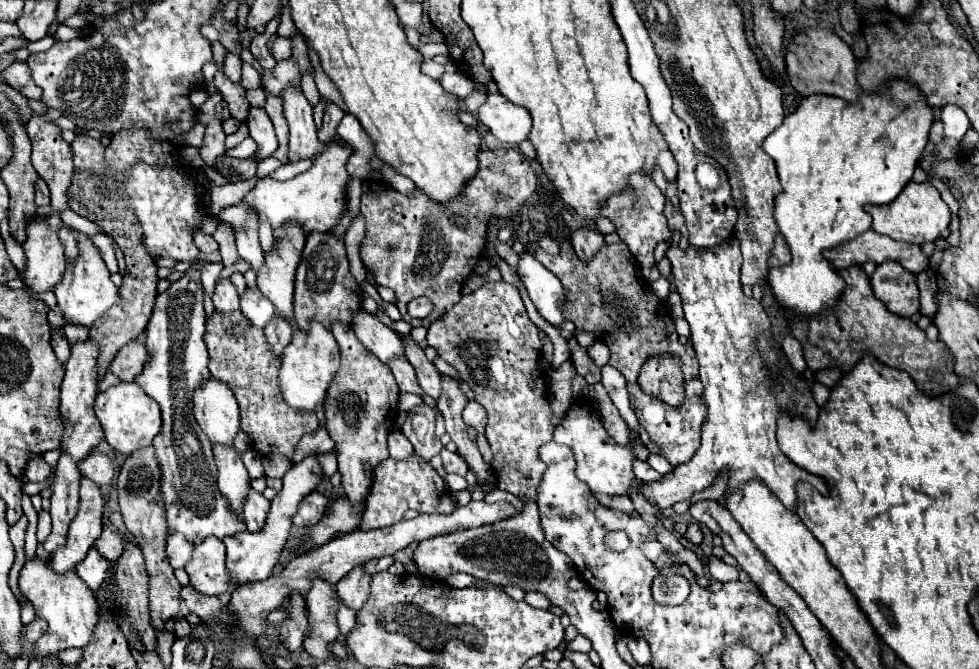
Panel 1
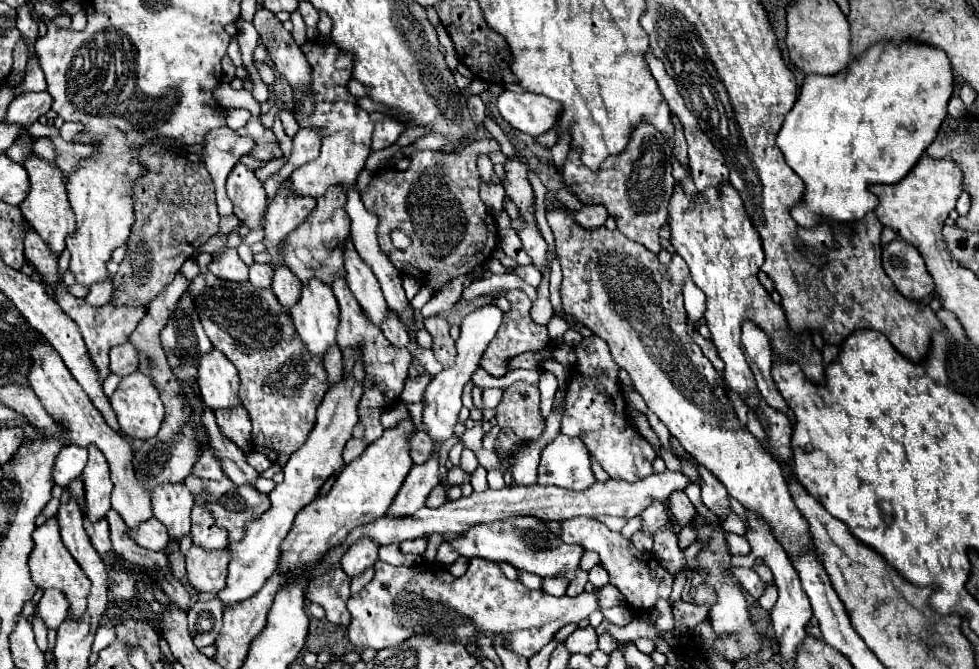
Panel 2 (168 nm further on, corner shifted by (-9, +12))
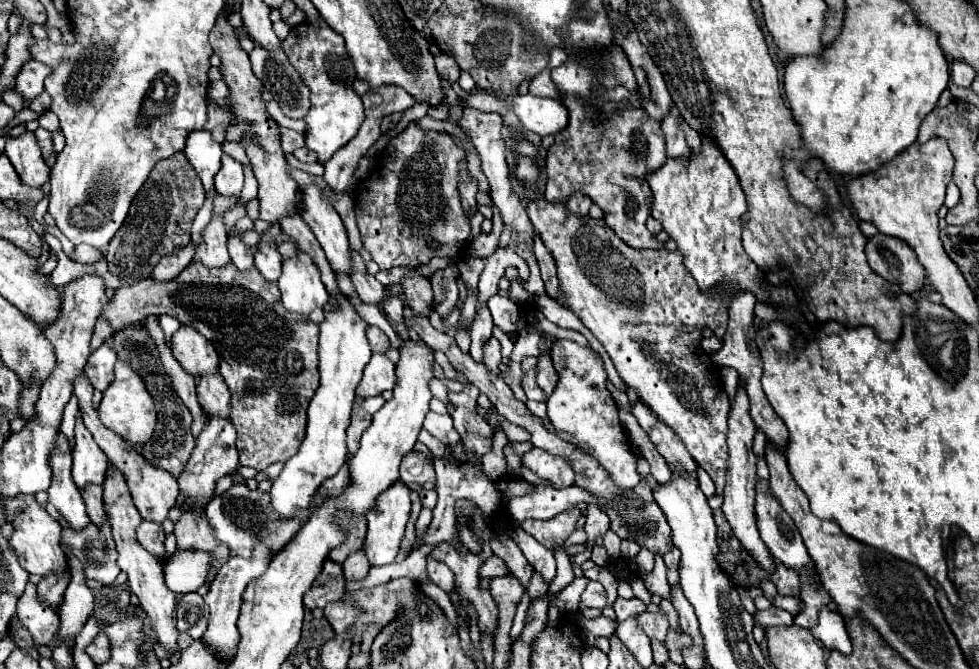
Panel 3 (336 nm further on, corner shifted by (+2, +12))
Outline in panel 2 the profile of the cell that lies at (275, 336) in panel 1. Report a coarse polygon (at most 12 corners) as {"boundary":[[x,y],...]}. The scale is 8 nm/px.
{"boundary":[[287,266],[277,268],[273,292],[285,310],[301,296],[301,282]]}

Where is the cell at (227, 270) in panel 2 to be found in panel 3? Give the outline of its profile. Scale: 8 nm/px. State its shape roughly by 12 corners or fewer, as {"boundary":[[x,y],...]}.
{"boundary":[[212,214],[194,260],[208,268],[230,262],[224,218]]}

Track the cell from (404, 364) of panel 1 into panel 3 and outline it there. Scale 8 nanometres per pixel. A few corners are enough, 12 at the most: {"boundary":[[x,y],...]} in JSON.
{"boundary":[[350,252],[350,278],[362,302],[380,306],[384,286],[366,270],[358,252]]}

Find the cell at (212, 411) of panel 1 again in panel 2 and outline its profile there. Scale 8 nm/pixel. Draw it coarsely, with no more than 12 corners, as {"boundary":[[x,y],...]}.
{"boundary":[[213,348],[199,360],[211,408],[239,406],[239,372]]}

